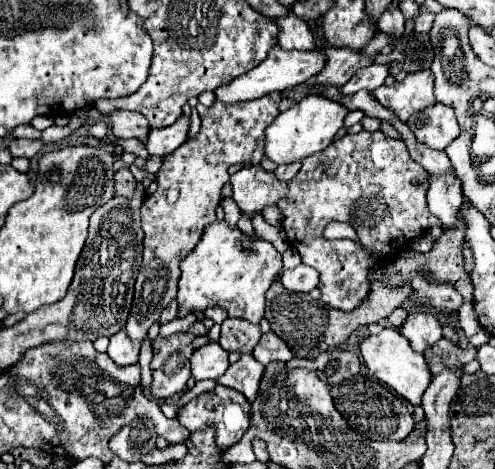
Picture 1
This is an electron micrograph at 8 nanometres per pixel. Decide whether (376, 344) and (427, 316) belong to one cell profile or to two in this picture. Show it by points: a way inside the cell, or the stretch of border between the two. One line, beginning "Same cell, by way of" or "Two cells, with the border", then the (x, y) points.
Two cells, with the border (398, 328), (399, 333), (411, 342), (411, 347), (413, 347), (415, 351), (418, 351), (419, 353), (424, 353)

